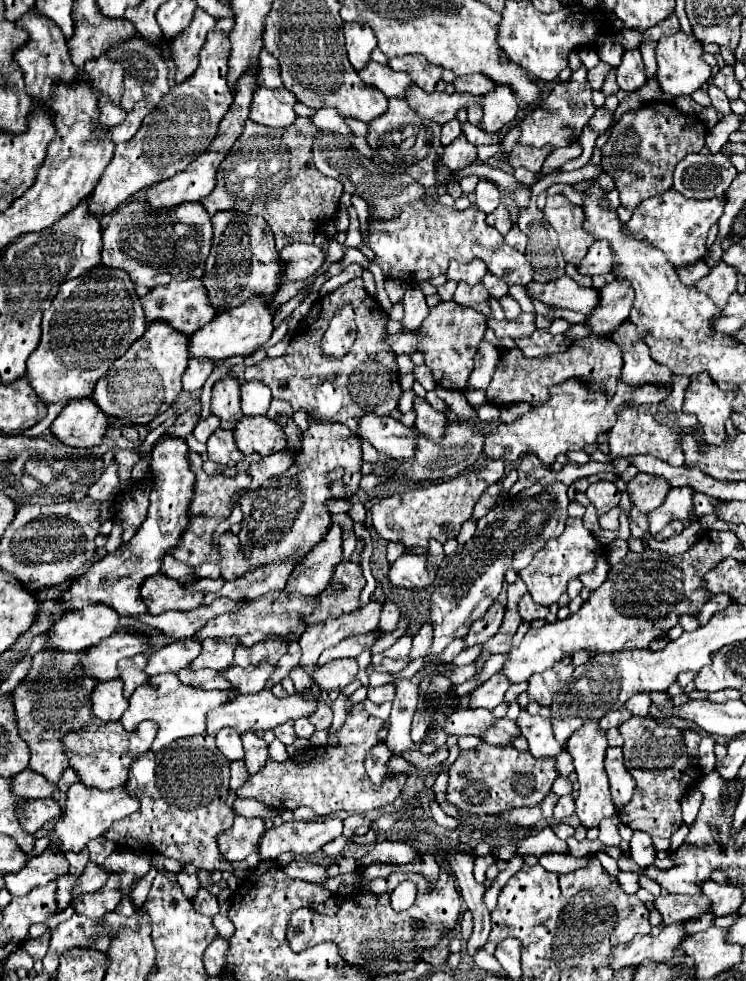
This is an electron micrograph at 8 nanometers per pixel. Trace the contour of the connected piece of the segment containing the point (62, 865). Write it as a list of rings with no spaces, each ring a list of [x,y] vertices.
[[[50,843],[50,847],[42,855],[32,857],[20,871],[12,875],[4,875],[4,881],[6,881],[6,889],[12,895],[26,895],[30,889],[38,885],[46,885],[48,881],[66,875],[68,871],[70,871],[68,859],[54,843]]]

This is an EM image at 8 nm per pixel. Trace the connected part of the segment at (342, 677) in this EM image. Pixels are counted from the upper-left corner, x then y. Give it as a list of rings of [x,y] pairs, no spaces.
[[[334,659],[332,663],[320,667],[320,671],[314,671],[312,677],[324,691],[330,689],[342,691],[348,683],[356,679],[356,673],[358,673],[356,659]]]

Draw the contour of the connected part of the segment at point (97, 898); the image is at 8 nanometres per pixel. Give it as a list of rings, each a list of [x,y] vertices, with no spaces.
[[[112,875],[100,891],[86,893],[86,895],[74,899],[72,903],[78,913],[88,915],[90,919],[98,919],[100,915],[114,911],[122,897],[124,897],[124,893],[120,889],[120,875]]]

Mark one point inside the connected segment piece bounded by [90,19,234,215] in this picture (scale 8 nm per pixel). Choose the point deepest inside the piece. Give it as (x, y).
(182, 126)

